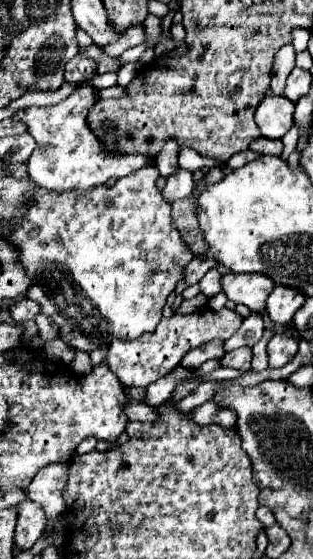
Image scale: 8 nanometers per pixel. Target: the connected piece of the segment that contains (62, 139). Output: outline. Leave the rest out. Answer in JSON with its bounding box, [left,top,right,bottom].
[17,84,149,194]

